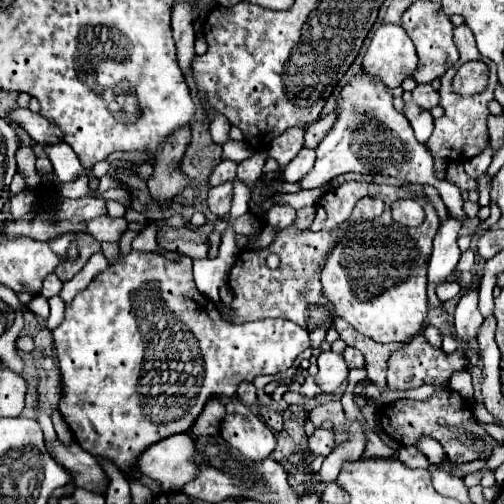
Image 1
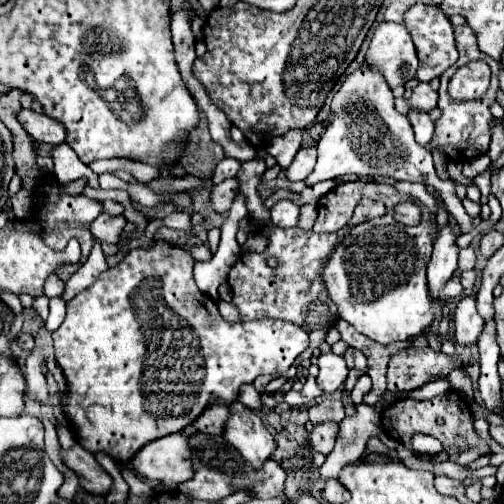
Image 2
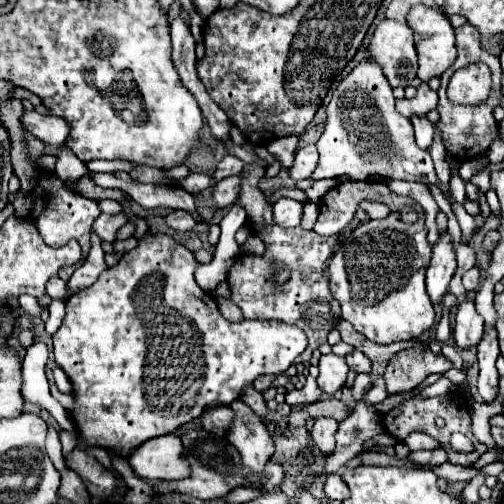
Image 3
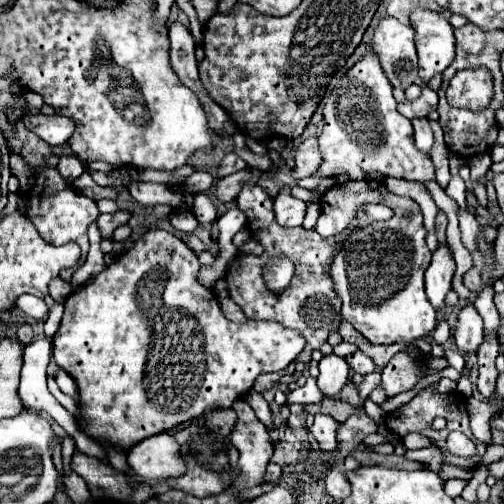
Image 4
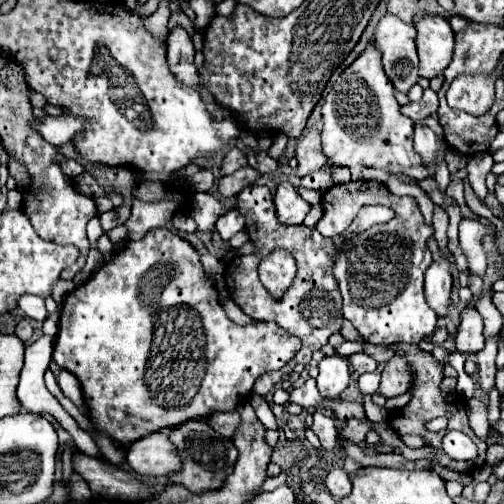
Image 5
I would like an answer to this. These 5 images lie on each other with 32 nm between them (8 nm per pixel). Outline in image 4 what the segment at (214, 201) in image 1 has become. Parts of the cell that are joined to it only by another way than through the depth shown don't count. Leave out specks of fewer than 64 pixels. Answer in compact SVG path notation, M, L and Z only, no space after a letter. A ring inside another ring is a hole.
M240 170L232 176L226 176L222 180L216 182L216 200L222 204L228 204L232 200L236 200L236 196L242 190L242 184L250 180L250 170Z

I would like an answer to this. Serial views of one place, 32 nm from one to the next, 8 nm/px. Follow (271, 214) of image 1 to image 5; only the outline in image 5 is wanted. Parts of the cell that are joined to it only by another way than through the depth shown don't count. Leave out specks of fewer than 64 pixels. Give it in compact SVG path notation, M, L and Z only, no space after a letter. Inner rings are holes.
M284 182L280 184L276 196L274 196L274 206L276 206L276 216L280 220L280 224L286 226L294 226L294 224L302 224L304 216L310 210L310 204L304 202L292 184Z

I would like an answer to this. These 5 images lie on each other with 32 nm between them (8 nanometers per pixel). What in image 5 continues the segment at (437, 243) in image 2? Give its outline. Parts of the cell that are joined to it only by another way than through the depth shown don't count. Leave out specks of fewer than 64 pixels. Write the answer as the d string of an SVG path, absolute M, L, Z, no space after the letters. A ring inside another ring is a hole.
M440 252L440 260L432 262L432 266L426 270L424 282L426 300L438 316L448 316L450 290L452 290L452 266L446 254Z

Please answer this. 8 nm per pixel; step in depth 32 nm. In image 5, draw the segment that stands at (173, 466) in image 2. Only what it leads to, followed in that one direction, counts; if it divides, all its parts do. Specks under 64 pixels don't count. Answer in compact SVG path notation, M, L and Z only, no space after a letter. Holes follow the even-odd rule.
M156 432L134 442L128 450L126 460L136 474L150 478L170 476L182 468L180 456L176 454L176 446L168 438L168 432Z

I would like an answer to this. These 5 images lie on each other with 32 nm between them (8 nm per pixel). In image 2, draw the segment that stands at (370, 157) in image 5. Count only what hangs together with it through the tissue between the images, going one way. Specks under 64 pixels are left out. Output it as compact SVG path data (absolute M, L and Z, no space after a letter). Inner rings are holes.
M358 68L334 94L332 100L332 124L316 144L318 162L310 176L304 180L306 186L314 186L324 180L334 180L344 174L358 176L392 176L396 180L420 182L434 186L442 196L448 212L456 218L462 230L472 228L472 218L466 214L462 200L456 194L456 186L450 180L440 180L434 170L432 154L414 140L408 118L394 108L394 96L382 76L372 68Z

